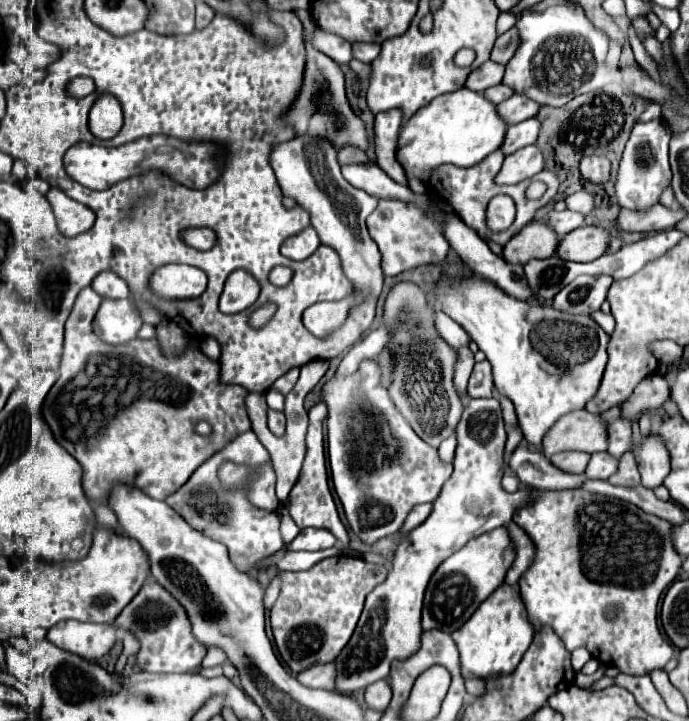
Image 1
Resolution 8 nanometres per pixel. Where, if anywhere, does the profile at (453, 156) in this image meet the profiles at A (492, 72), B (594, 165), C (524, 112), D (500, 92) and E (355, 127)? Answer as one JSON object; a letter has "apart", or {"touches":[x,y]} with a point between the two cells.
{"A":{"touches":[472,90]},"B":"apart","C":{"touches":[500,116]},"D":{"touches":[488,99]},"E":"apart"}

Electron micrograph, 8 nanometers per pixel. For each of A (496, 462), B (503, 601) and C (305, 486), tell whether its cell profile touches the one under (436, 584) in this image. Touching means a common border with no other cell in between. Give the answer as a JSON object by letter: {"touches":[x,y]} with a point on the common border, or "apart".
{"A":{"touches":[434,572]},"B":{"touches":[478,607]},"C":"apart"}

